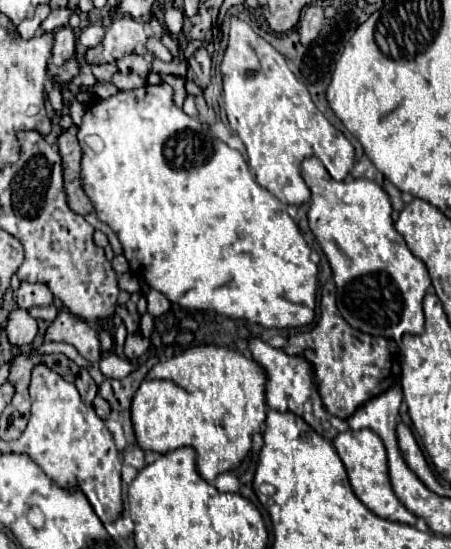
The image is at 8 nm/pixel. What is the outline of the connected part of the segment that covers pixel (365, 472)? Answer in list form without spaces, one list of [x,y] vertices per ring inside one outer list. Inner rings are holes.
[[[347,429],[333,439],[333,447],[339,453],[339,457],[347,469],[347,475],[349,475],[349,481],[351,481],[355,495],[361,499],[361,503],[365,507],[369,507],[375,515],[379,515],[383,519],[415,525],[417,517],[405,509],[405,505],[395,497],[393,489],[391,489],[389,475],[387,475],[385,447],[383,447],[383,443],[375,431],[371,431],[371,429],[361,429],[361,431]]]

